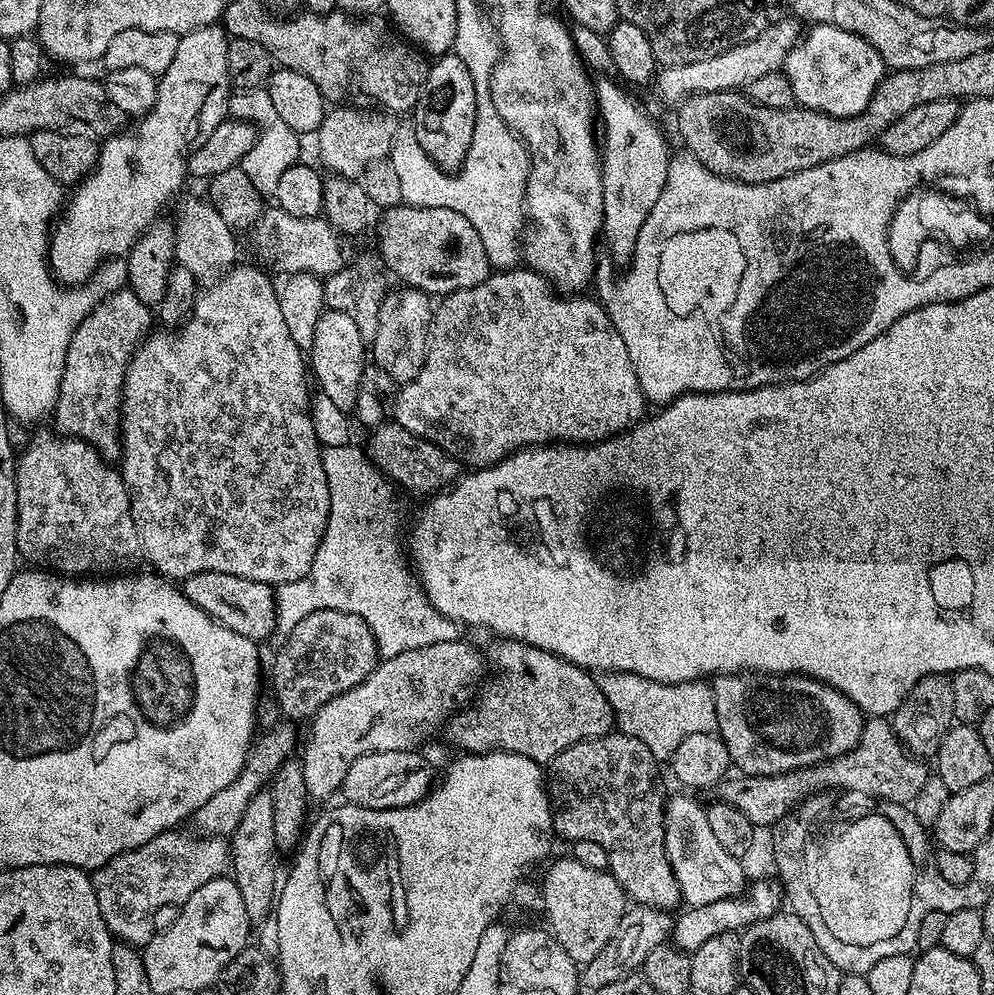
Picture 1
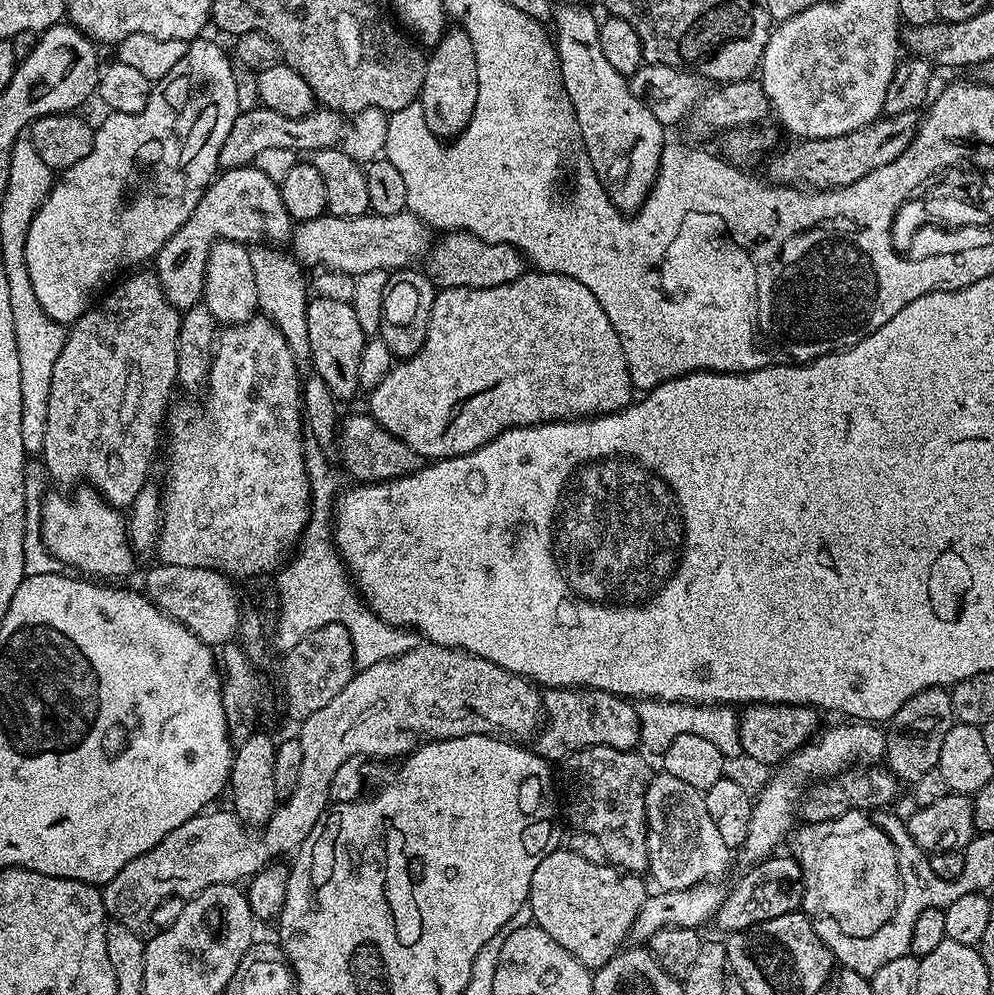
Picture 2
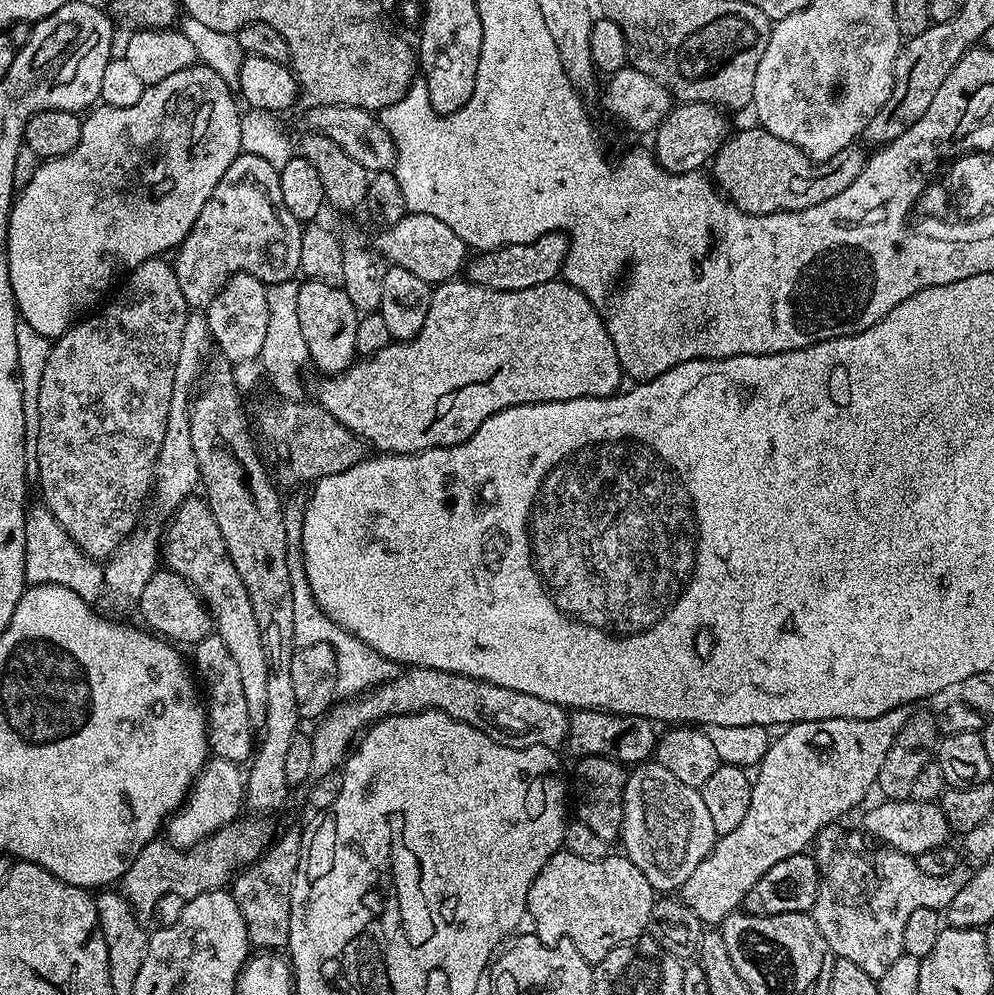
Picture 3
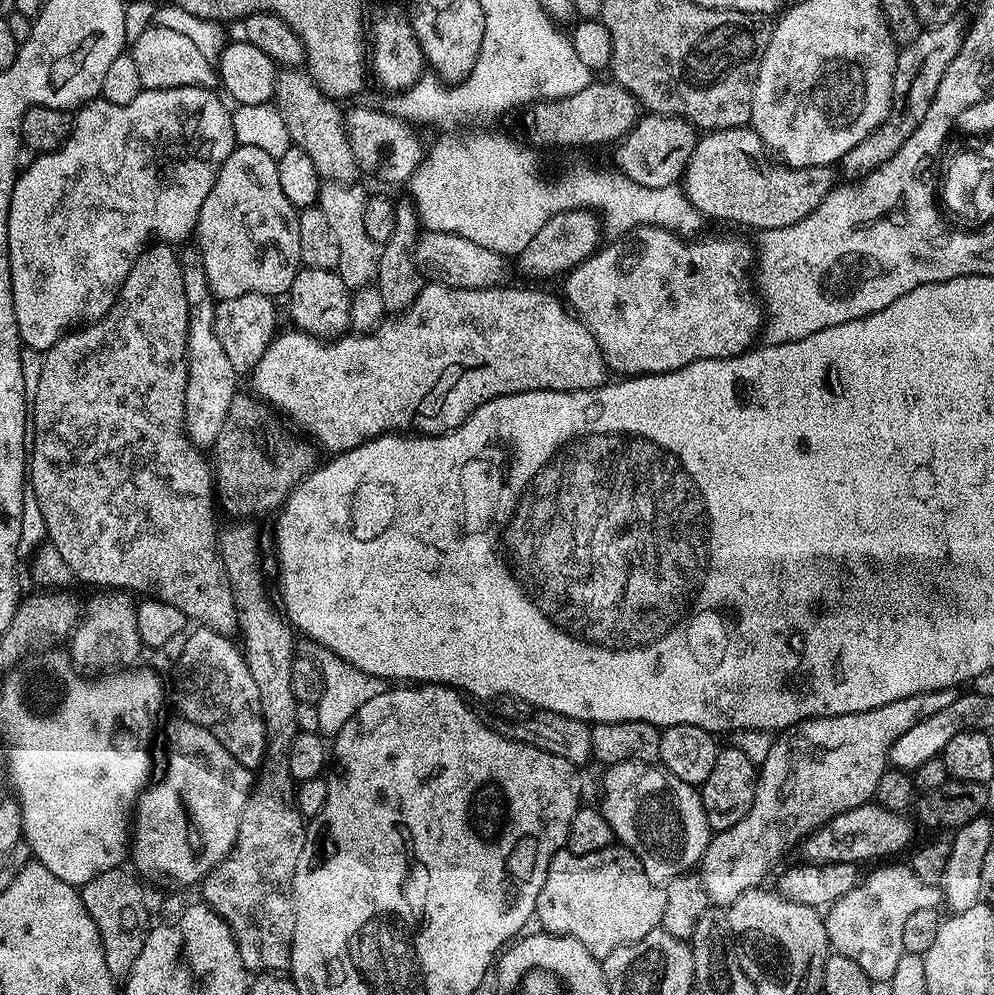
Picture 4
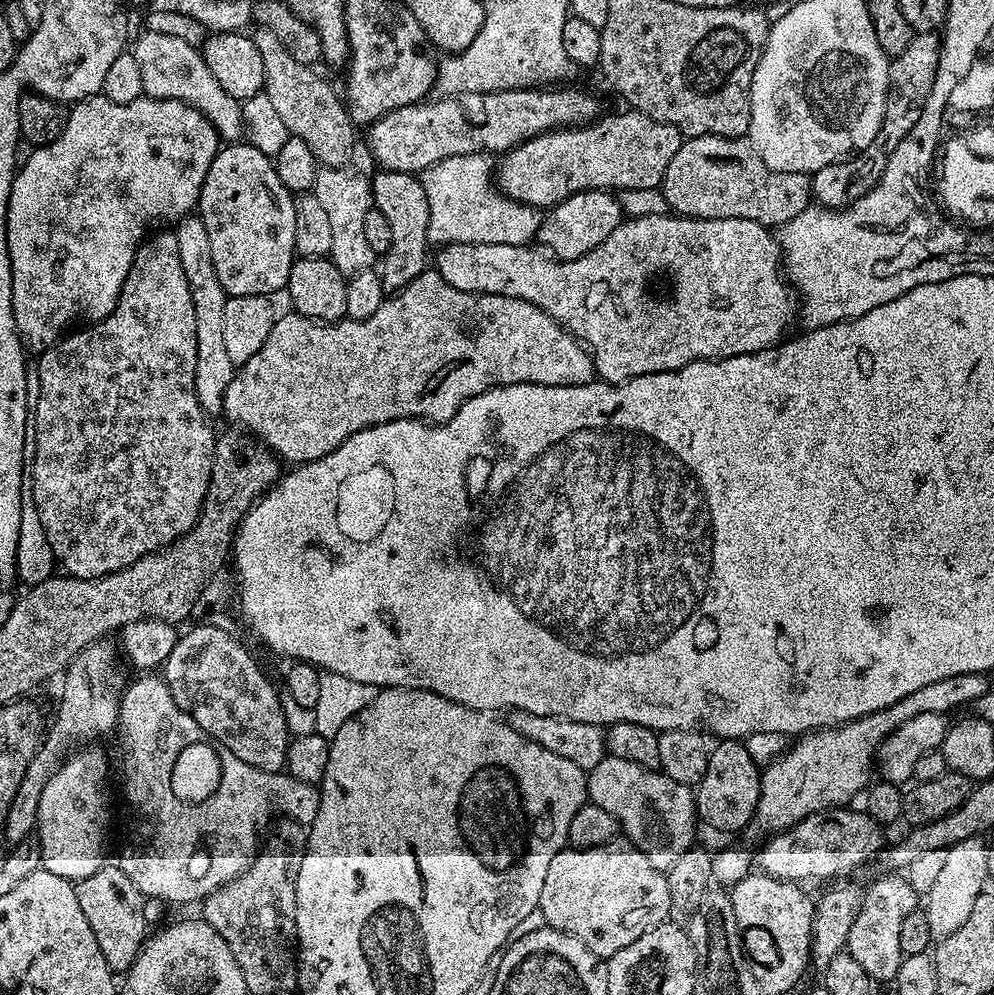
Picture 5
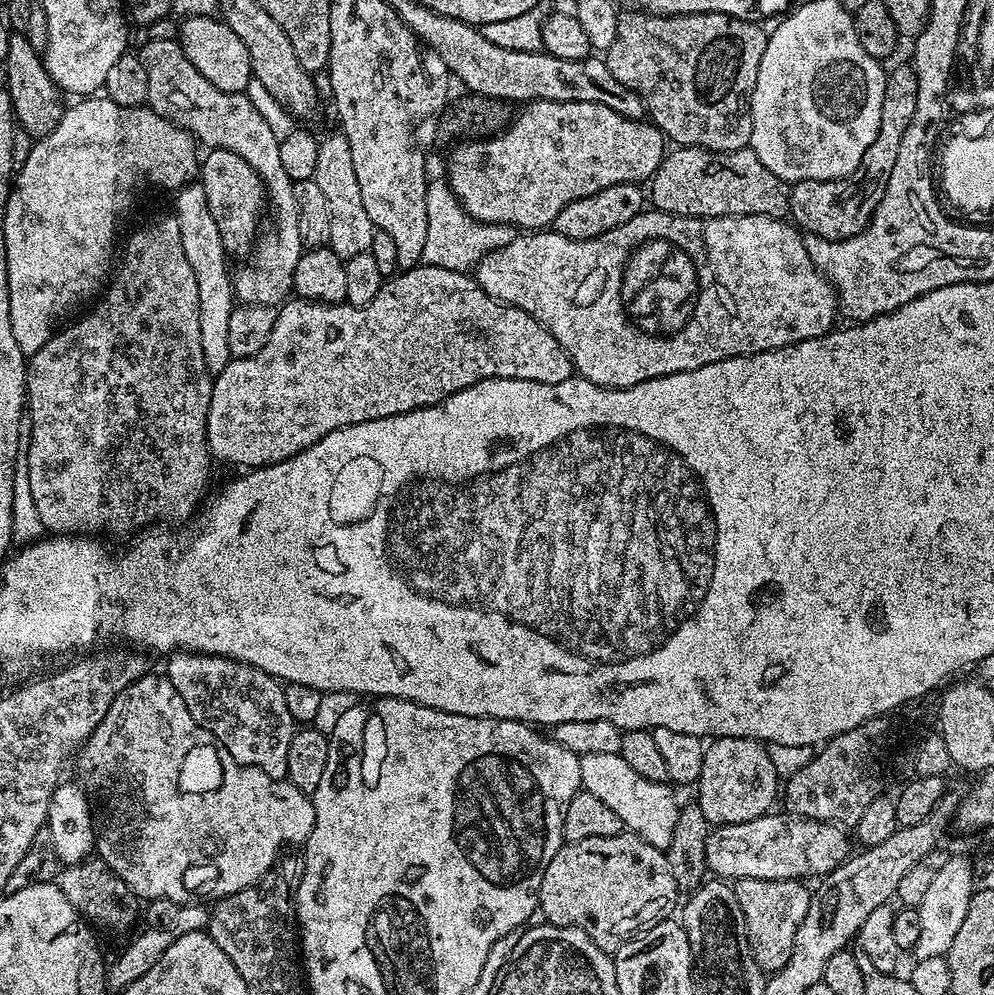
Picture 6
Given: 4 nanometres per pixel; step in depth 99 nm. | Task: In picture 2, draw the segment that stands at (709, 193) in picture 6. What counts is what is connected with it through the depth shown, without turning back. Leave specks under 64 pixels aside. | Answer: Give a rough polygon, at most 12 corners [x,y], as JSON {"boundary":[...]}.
{"boundary":[[916,112],[767,157],[776,186],[850,186],[897,160]]}

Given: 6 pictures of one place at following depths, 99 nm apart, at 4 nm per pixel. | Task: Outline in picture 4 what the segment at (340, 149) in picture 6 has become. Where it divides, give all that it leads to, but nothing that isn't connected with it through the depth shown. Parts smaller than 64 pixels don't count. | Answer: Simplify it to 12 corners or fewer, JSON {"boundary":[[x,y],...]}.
{"boundary":[[321,183],[318,207],[338,241],[349,290],[375,284],[381,245],[366,234],[369,193]]}

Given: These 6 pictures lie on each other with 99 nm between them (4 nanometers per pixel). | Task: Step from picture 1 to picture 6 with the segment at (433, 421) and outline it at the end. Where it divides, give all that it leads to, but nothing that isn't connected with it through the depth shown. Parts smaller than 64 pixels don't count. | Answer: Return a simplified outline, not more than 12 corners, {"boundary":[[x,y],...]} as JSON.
{"boundary":[[421,262],[366,306],[292,298],[215,373],[213,461],[572,359],[467,271]]}

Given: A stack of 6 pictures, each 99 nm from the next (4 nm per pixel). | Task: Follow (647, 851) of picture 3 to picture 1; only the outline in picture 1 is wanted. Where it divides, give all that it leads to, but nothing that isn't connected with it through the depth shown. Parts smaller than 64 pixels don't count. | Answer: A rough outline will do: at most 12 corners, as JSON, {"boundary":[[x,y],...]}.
{"boundary":[[664,805],[664,849],[683,903],[740,895],[743,863],[722,850],[705,805]]}

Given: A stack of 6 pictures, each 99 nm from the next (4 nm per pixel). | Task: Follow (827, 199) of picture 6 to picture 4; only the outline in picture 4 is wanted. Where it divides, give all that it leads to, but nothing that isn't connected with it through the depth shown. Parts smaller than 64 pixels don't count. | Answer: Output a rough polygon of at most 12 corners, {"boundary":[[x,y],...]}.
{"boundary":[[960,16],[899,49],[892,108],[838,162],[861,180],[918,130],[958,50]]}

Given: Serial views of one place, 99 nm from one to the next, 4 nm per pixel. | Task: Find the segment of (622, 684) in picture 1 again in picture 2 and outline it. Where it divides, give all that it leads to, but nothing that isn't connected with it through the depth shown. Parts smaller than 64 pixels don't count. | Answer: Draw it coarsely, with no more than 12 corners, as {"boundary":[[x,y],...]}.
{"boundary":[[641,699],[640,744],[663,754],[681,734],[741,755],[740,717],[727,704]]}

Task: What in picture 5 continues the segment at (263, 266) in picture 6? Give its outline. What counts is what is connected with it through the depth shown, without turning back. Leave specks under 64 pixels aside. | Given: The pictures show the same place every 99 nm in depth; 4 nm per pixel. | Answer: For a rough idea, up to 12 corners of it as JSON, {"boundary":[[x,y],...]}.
{"boundary":[[144,32],[145,97],[183,100],[221,141],[245,135],[241,101],[222,90],[197,45]]}

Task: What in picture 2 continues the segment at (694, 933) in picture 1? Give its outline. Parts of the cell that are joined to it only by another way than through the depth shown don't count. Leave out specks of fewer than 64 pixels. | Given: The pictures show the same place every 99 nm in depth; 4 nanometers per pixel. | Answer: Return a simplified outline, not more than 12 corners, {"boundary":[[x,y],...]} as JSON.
{"boundary":[[773,854],[727,889],[724,934],[801,911],[802,866]]}

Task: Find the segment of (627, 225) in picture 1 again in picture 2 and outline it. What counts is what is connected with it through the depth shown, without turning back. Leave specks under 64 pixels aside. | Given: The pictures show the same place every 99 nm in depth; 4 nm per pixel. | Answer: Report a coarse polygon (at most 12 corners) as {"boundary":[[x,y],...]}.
{"boundary":[[554,8],[554,43],[591,175],[635,214],[665,125],[602,54],[600,20]]}

